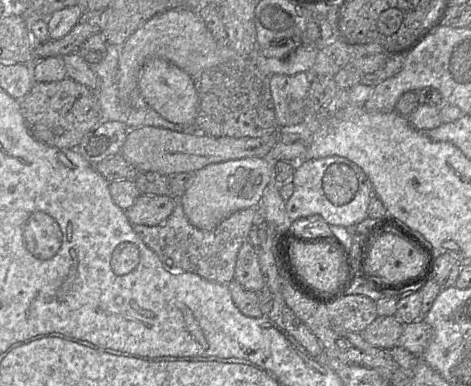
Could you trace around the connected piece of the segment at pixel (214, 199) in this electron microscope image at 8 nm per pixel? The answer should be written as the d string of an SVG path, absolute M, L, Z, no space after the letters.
M246 157L209 164L194 173L192 183L178 199L189 222L198 229L212 230L232 213L259 206L265 189L273 180L273 164L267 158Z

